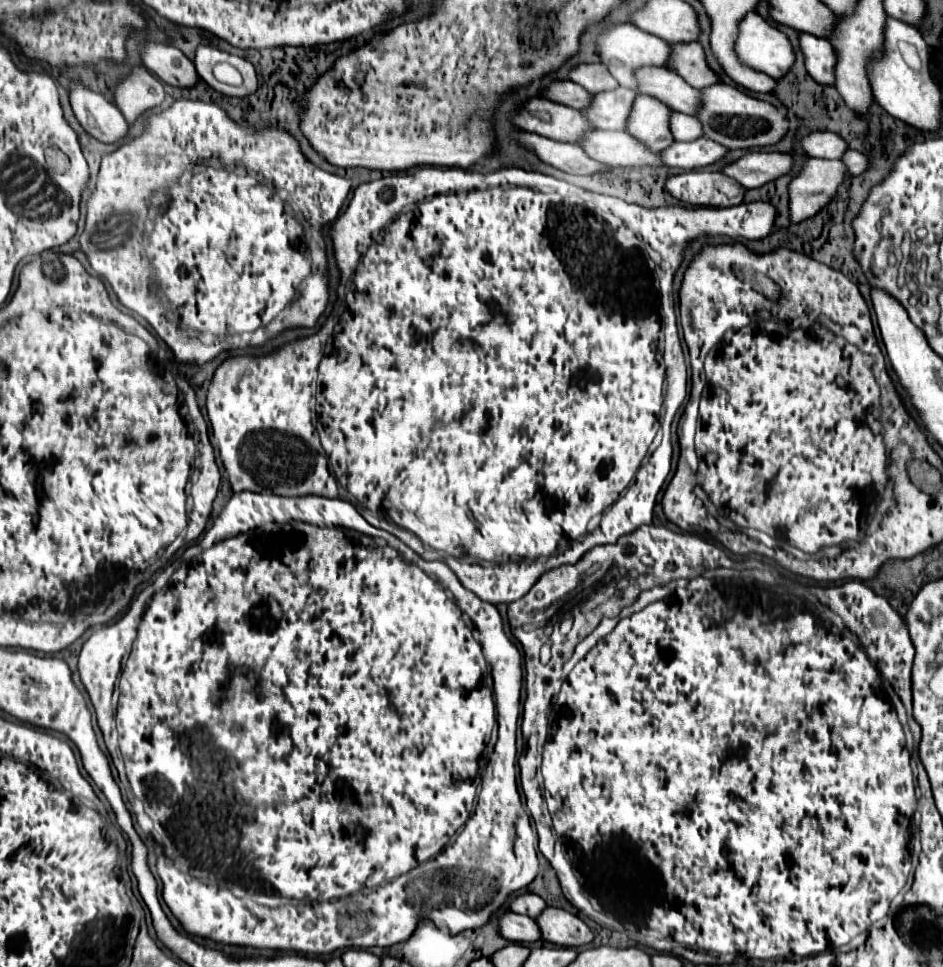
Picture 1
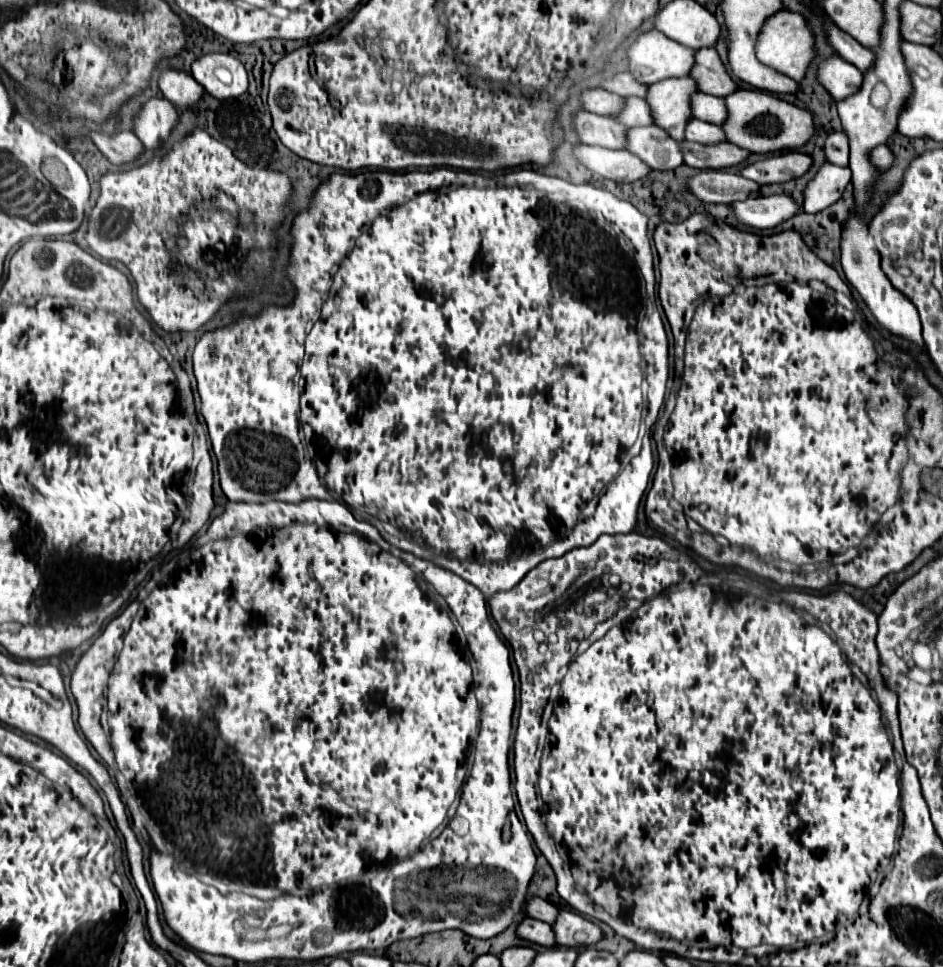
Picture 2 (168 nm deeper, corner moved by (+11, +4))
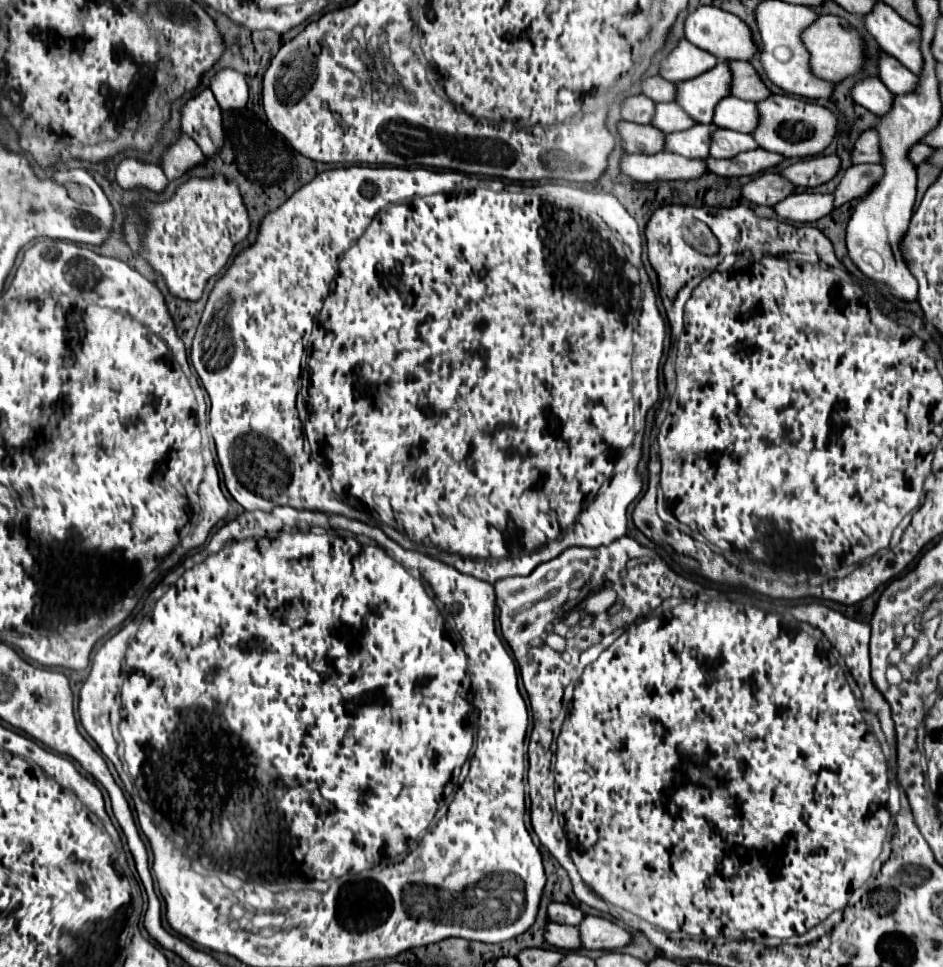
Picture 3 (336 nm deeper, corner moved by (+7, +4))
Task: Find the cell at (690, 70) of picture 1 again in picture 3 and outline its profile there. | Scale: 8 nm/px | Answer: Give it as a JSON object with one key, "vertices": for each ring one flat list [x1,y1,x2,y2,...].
{"vertices":[[730,61,728,65,730,65,732,75,734,75,734,81,732,81,732,95,734,97,760,103,760,101,768,99,768,95,772,95,770,89,762,83,760,75,756,73,756,69,750,63]]}

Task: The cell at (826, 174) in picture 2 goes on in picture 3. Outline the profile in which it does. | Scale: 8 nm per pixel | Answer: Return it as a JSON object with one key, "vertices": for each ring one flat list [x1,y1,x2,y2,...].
{"vertices":[[852,165,844,173,842,183,834,193,834,205,840,207,848,201,860,199,860,195,864,195,864,191,868,191,868,187,872,187,872,183,880,179,880,175,884,175,884,171,880,171,880,165]]}

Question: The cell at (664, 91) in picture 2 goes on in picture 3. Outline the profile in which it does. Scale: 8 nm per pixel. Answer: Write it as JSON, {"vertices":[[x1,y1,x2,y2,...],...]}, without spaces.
{"vertices":[[718,63,714,69,702,73,696,79,678,83,678,99,676,103,696,121,696,123,712,123,712,115,716,103,728,97,728,87,732,85,732,71,728,71,728,63]]}

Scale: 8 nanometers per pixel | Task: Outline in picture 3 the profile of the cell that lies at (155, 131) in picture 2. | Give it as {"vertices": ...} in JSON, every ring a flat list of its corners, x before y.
{"vertices":[[182,133,182,137,164,153,162,169,166,177,174,181,184,173,188,173,190,169,194,169,196,165,204,165,204,163,206,163,206,157,198,149,196,141,192,141,186,133]]}

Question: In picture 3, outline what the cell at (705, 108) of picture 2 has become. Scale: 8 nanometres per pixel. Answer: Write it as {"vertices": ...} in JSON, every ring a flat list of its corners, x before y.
{"vertices":[[732,95,722,99,714,113,714,125,740,133,756,131,756,103,742,101]]}

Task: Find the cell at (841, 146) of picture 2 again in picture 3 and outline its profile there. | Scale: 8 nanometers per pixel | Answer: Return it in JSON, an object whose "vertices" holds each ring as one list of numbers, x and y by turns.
{"vertices":[[876,129,864,131,852,151,854,163,880,163,880,141]]}

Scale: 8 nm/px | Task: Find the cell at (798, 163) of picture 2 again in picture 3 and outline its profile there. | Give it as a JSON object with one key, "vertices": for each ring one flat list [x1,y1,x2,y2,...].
{"vertices":[[820,155,812,159,802,159,782,171,786,179,790,179,798,187,818,187,828,183,840,171,840,157,838,155]]}

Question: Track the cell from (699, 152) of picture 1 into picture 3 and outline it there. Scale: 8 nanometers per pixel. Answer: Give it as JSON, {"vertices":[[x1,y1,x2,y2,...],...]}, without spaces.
{"vertices":[[754,149,740,153,736,159,714,159,708,157,708,169,720,177,742,177,742,175,756,175,770,167,776,167,784,161,784,155,768,153,766,149]]}

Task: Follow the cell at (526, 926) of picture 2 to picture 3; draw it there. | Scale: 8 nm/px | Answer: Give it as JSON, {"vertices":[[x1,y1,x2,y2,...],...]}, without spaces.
{"vertices":[[548,923,544,937,546,937,546,941,550,945,554,945,558,949,564,949,564,951,578,951,582,947,582,943,580,943,580,929,572,927,572,925]]}

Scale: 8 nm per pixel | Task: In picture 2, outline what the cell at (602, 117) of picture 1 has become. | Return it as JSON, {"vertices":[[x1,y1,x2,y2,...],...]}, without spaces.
{"vertices":[[624,97,624,107,612,115,618,119,618,123,624,123,626,127,640,127,640,125,652,125,652,115,644,99,640,97]]}

